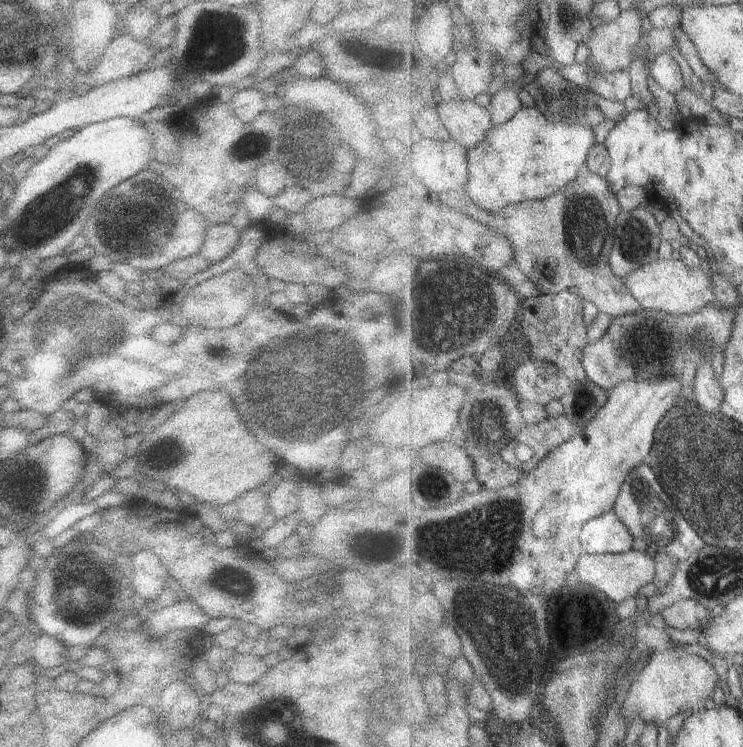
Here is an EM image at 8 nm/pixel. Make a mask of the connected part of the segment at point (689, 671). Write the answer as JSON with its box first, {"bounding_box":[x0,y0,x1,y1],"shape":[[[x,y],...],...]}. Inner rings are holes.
{"bounding_box":[622,649,721,728],"shape":[[[685,649],[655,650],[653,654],[650,664],[642,670],[642,674],[628,691],[622,712],[630,725],[634,720],[642,718],[645,724],[656,724],[664,728],[676,714],[703,707],[716,694],[721,679],[712,662],[702,656],[689,654]]]}

